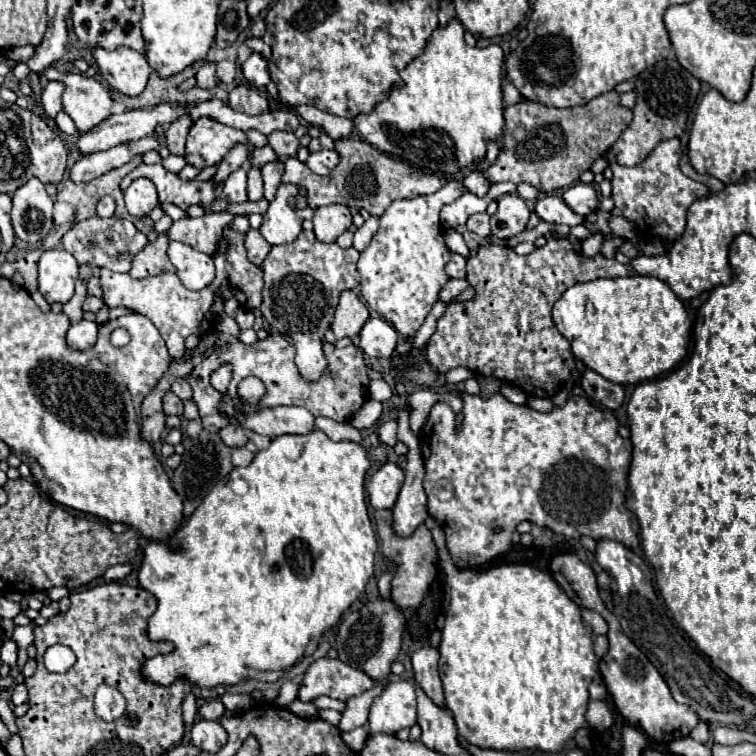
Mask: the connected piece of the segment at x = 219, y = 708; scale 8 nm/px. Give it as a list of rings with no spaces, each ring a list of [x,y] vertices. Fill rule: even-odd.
[[[219,698],[217,700],[209,700],[199,708],[199,714],[203,718],[219,718],[219,716],[223,716],[223,702]]]

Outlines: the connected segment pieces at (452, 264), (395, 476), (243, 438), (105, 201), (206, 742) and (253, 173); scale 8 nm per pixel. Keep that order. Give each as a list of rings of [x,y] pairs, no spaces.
[[[453,254],[453,258],[445,266],[445,272],[449,278],[465,278],[465,258],[459,254]]]
[[[387,462],[385,466],[381,466],[371,476],[366,486],[370,505],[375,510],[391,510],[403,486],[403,480],[405,474],[397,464]]]
[[[227,424],[225,428],[221,428],[219,434],[221,434],[221,440],[231,448],[239,448],[239,446],[245,446],[249,442],[247,432],[239,424]]]
[[[111,196],[101,198],[97,204],[97,214],[99,216],[113,216],[113,212],[115,212],[115,200]]]
[[[199,720],[191,728],[191,740],[199,750],[217,752],[227,742],[227,732],[219,720]]]
[[[251,166],[247,172],[247,194],[249,200],[261,200],[263,198],[263,178],[261,178],[261,168]]]

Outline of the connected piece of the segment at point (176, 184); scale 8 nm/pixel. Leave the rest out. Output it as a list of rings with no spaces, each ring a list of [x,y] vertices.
[[[139,164],[133,172],[129,172],[123,180],[121,180],[121,190],[125,190],[137,176],[149,178],[159,192],[159,202],[169,202],[179,206],[181,210],[185,210],[187,206],[193,204],[203,204],[207,206],[209,202],[213,202],[219,194],[223,186],[213,186],[211,180],[207,182],[197,182],[197,180],[179,180],[177,174],[171,174],[169,170],[165,170],[161,164]]]

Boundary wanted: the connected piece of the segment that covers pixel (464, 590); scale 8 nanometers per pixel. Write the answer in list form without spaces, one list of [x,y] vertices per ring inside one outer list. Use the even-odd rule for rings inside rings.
[[[435,526],[431,532],[439,550],[439,566],[451,588],[451,606],[439,644],[439,676],[443,682],[445,706],[453,712],[459,734],[479,748],[561,752],[565,742],[579,728],[587,728],[587,688],[599,664],[579,606],[567,598],[549,574],[527,564],[461,570],[447,552],[443,528]]]

